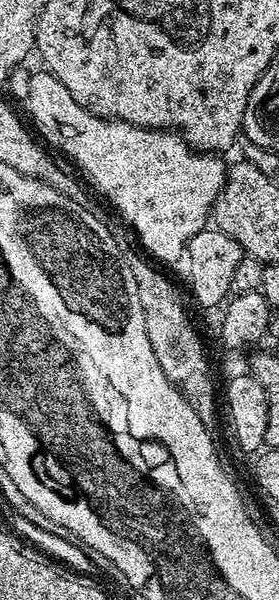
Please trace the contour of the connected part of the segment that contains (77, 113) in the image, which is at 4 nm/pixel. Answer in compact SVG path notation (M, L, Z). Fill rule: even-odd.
M35 70L28 84L29 88L24 96L25 114L28 119L30 114L29 122L36 131L38 126L37 134L55 152L63 151L90 178L91 185L126 218L127 225L138 234L143 249L152 258L159 259L162 263L174 263L177 259L179 262L186 250L186 242L196 233L207 230L214 203L222 192L222 186L226 184L227 164L222 164L217 154L195 151L183 141L181 135L173 131L136 127L132 123L121 123L118 119L101 119L88 113L88 109L84 109L84 105L80 105L76 97L72 97L72 93L68 93L68 89L60 85L58 78L50 71Z

